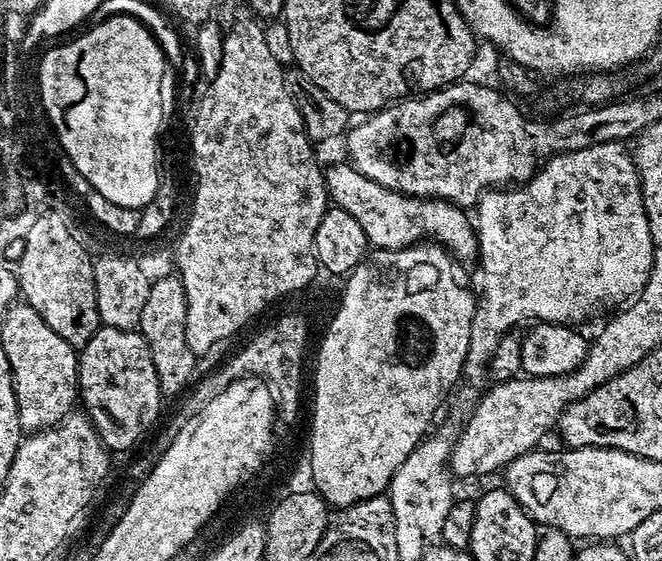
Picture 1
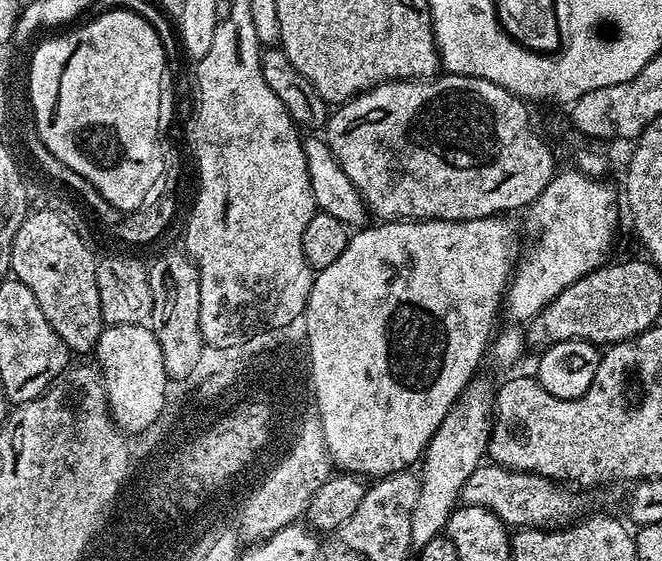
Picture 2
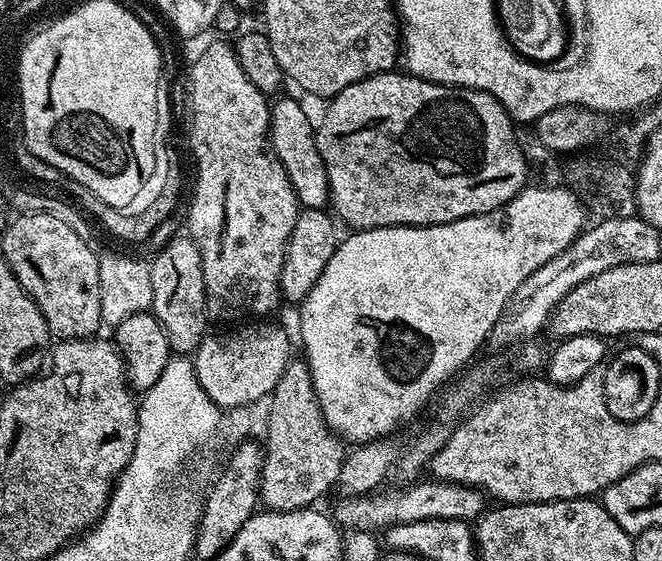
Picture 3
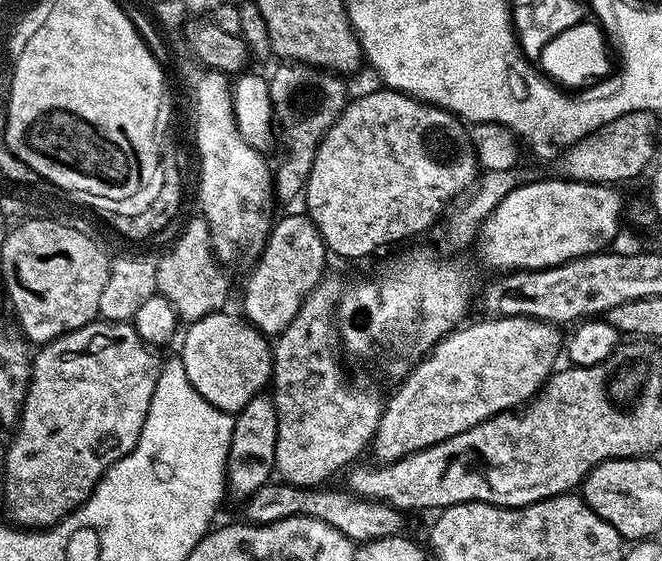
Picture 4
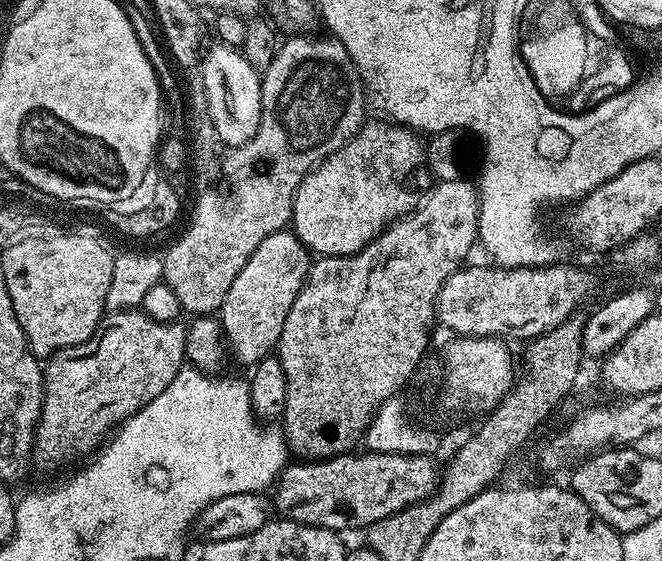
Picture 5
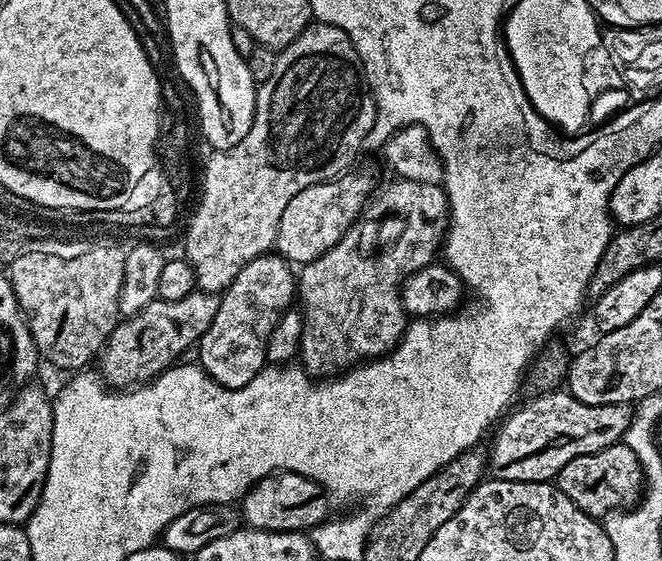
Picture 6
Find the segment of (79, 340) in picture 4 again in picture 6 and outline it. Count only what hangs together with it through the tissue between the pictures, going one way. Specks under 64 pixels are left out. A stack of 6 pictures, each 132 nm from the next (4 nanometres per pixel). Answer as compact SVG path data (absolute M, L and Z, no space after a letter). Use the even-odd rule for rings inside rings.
M197 290L186 294L186 298L178 298L178 302L154 299L148 308L121 319L98 353L98 372L103 383L116 390L131 390L161 376L183 357L180 355L191 344L193 347L206 334L214 322L214 314L218 314L219 305L217 293Z

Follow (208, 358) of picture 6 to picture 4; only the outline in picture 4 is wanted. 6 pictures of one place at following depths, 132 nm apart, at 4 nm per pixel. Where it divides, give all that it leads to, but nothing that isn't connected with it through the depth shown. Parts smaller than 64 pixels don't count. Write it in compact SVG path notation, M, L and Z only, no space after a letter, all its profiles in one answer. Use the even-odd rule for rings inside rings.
M306 214L284 216L275 221L268 241L264 244L255 262L252 273L244 284L243 319L254 325L259 332L275 338L294 322L294 314L305 298L318 286L326 275L324 263L330 260L330 253L324 244L318 226Z

